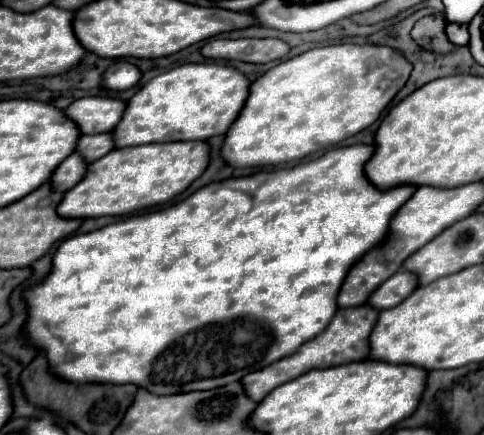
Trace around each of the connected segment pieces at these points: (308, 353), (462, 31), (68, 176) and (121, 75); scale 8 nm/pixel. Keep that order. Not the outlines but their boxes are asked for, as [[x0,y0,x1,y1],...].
[[242,304,378,402],[446,22,468,46],[50,152,86,192],[102,62,140,90]]

